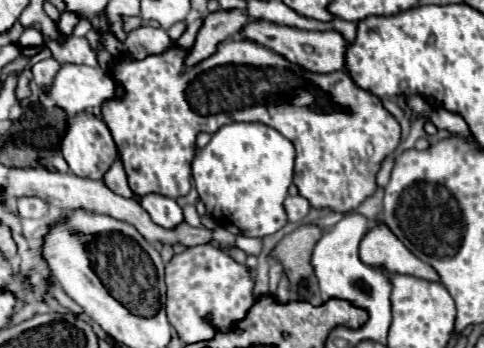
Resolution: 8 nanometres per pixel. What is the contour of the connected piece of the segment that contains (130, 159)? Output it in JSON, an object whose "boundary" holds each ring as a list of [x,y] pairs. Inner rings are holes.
{"boundary":[[[203,19],[188,24],[184,34],[172,42],[172,46],[160,54],[148,54],[142,60],[120,58],[110,74],[122,82],[126,98],[110,98],[102,104],[102,118],[112,132],[122,166],[128,176],[128,184],[134,194],[162,194],[168,198],[180,198],[190,192],[190,164],[196,154],[198,132],[214,134],[220,126],[230,122],[258,120],[272,126],[286,136],[294,148],[294,184],[298,194],[310,202],[310,208],[328,208],[334,212],[356,210],[370,194],[376,192],[376,174],[382,160],[400,144],[400,124],[382,106],[380,98],[358,88],[346,72],[312,74],[280,54],[258,46],[250,40],[226,40],[220,42],[210,58],[194,66],[186,66],[186,54],[194,48],[194,40]]]}

